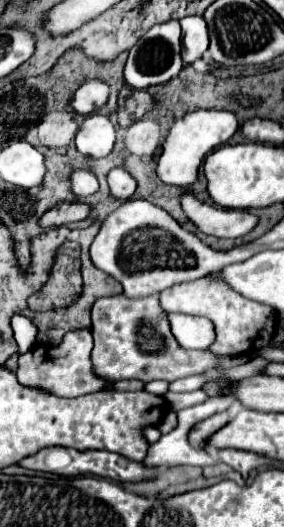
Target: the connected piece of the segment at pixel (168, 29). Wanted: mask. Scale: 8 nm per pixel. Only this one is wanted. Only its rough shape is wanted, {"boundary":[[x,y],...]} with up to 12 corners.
{"boundary":[[179,21],[153,25],[129,51],[123,79],[147,89],[181,71]]}

